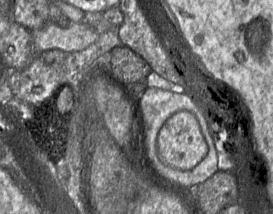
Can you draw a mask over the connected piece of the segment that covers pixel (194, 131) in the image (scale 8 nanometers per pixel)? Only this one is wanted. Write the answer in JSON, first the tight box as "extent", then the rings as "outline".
{"extent":[157,111,208,171],"outline":[[[177,111],[162,125],[157,136],[160,160],[177,170],[189,171],[208,153],[199,122],[189,111]]]}

